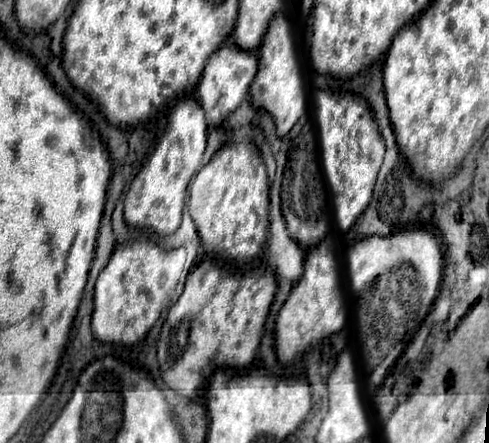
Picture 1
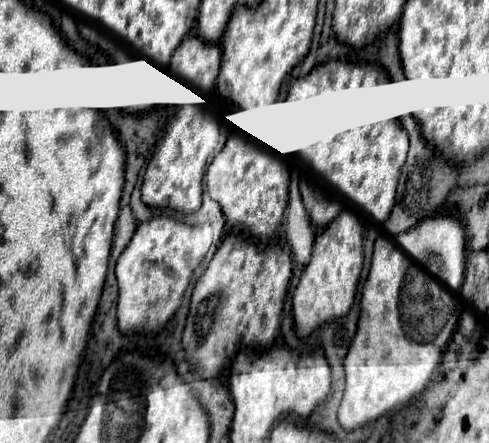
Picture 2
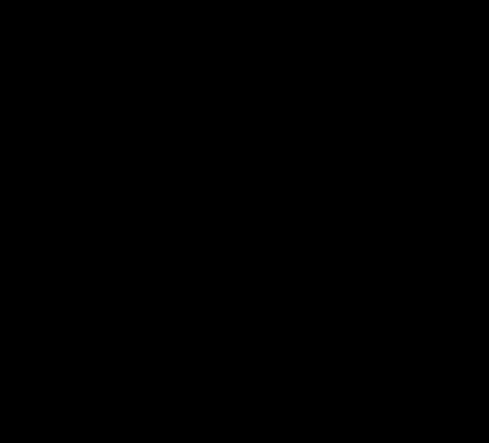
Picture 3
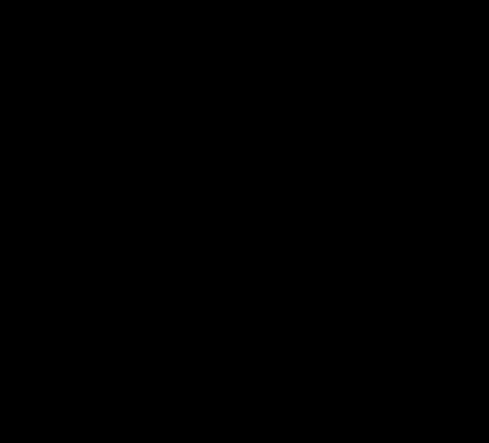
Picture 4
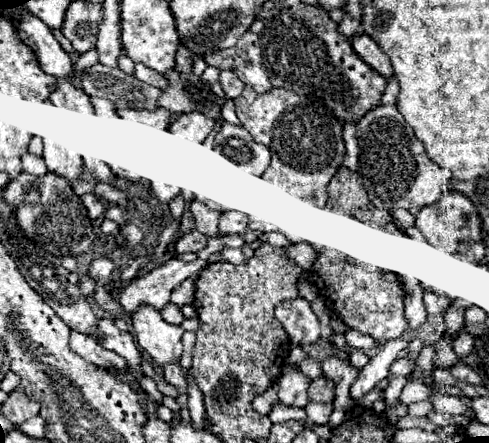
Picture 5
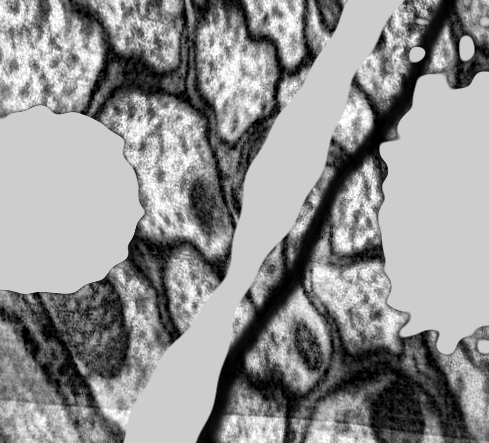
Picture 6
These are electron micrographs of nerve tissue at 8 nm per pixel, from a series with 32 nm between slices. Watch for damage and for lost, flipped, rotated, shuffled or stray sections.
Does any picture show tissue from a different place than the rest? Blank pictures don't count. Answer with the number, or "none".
5

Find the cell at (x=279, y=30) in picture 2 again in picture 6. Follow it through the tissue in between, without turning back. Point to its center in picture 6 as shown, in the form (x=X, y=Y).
(x=242, y=76)

